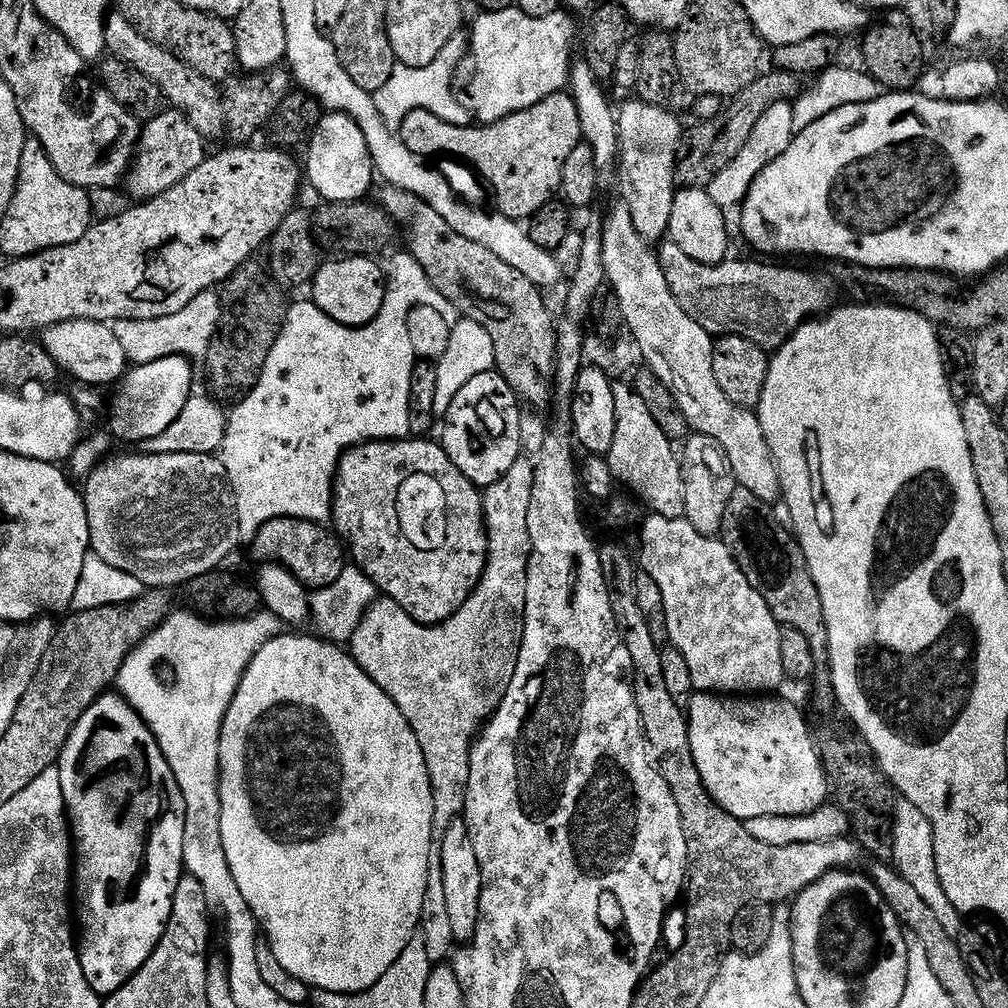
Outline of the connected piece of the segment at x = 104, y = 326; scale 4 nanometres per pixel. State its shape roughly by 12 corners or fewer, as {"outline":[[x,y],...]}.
{"outline":[[109,323],[52,324],[40,341],[57,367],[99,388],[123,379]]}

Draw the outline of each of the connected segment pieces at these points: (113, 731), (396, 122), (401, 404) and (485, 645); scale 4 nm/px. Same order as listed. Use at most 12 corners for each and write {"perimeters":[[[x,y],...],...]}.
{"perimeters":[[[119,694],[58,767],[82,974],[117,992],[166,930],[186,802]],[[469,37],[446,42],[421,68],[397,66],[375,94],[389,128],[421,108],[469,127],[473,113],[452,93]],[[401,250],[378,318],[293,303],[222,459],[245,541],[332,519],[349,448],[410,433]],[[534,464],[483,489],[488,565],[443,624],[377,598],[350,641],[464,814],[524,637]]]}

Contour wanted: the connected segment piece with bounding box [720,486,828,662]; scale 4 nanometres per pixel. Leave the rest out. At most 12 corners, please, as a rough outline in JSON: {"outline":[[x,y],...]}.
{"outline":[[739,486],[720,530],[783,627],[827,661],[822,598],[806,554]]}

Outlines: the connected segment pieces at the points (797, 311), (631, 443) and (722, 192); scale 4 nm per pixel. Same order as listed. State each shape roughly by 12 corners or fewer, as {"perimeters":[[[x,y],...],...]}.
{"perimeters":[[[659,245],[670,294],[709,336],[782,347],[834,284],[779,263],[703,264]],[[628,382],[606,459],[649,513],[684,519],[682,460]],[[792,104],[770,106],[738,158],[708,184],[739,209],[796,134]]]}

